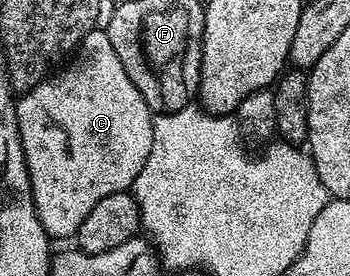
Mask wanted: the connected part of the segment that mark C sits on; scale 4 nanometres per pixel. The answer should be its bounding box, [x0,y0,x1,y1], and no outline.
[16,28,154,240]

